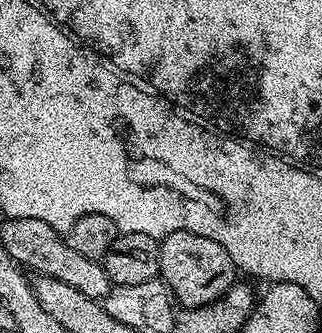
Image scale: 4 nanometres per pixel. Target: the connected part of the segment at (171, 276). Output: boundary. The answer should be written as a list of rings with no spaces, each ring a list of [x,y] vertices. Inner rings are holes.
[[[174,231],[160,241],[159,280],[166,282],[183,308],[197,309],[213,305],[229,287],[237,284],[238,270],[230,255],[226,255],[214,239],[206,239],[206,235],[194,235],[190,231]]]

